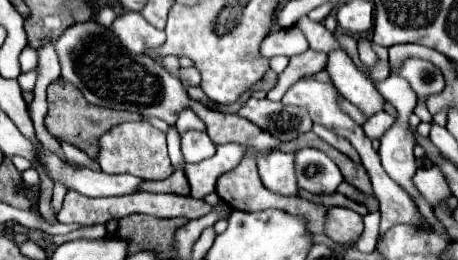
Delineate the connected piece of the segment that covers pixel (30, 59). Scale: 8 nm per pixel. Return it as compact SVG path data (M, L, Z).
M26 46L24 52L20 54L20 64L22 64L22 72L28 72L28 70L32 70L34 66L38 66L38 54L36 54L36 48Z

